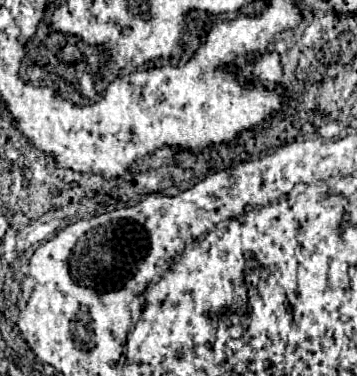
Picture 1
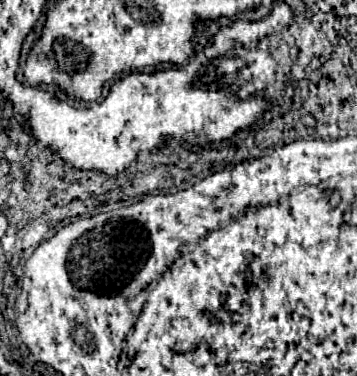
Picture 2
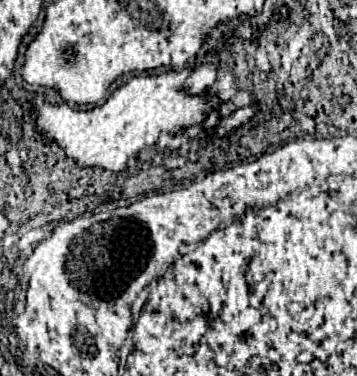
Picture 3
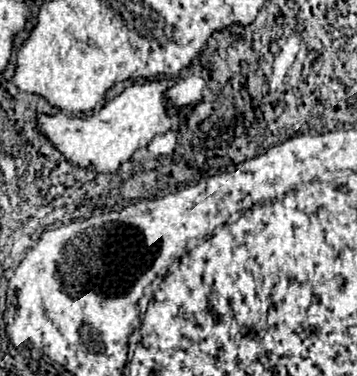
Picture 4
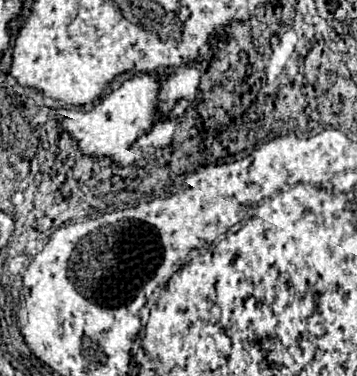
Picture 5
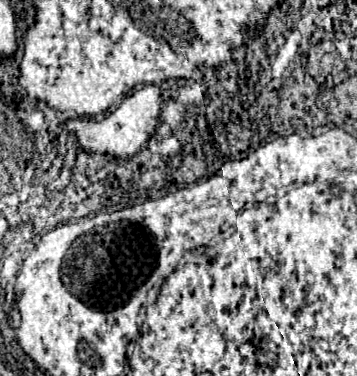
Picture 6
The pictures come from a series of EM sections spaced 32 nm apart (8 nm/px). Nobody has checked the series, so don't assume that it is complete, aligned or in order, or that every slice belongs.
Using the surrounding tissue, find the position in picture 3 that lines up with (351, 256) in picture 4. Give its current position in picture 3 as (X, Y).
(344, 261)

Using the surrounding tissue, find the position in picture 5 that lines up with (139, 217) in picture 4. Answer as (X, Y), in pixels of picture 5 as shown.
(154, 216)

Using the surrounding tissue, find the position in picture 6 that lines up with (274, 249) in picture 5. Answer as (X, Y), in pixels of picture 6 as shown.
(264, 240)

